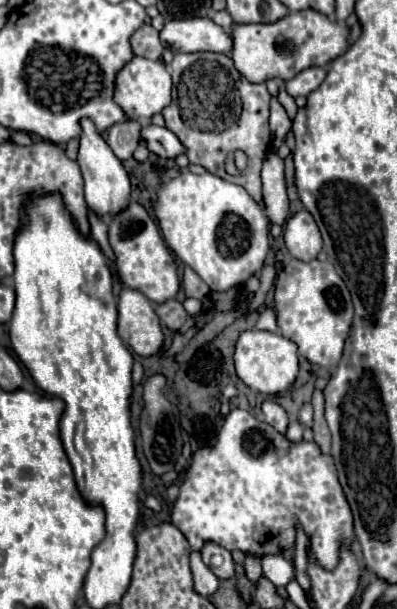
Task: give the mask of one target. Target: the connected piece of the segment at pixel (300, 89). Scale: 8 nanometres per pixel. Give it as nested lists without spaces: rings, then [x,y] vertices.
[[[307,68],[303,72],[299,72],[295,78],[285,82],[287,94],[291,94],[293,98],[297,96],[309,96],[323,80],[325,80],[325,68]]]

